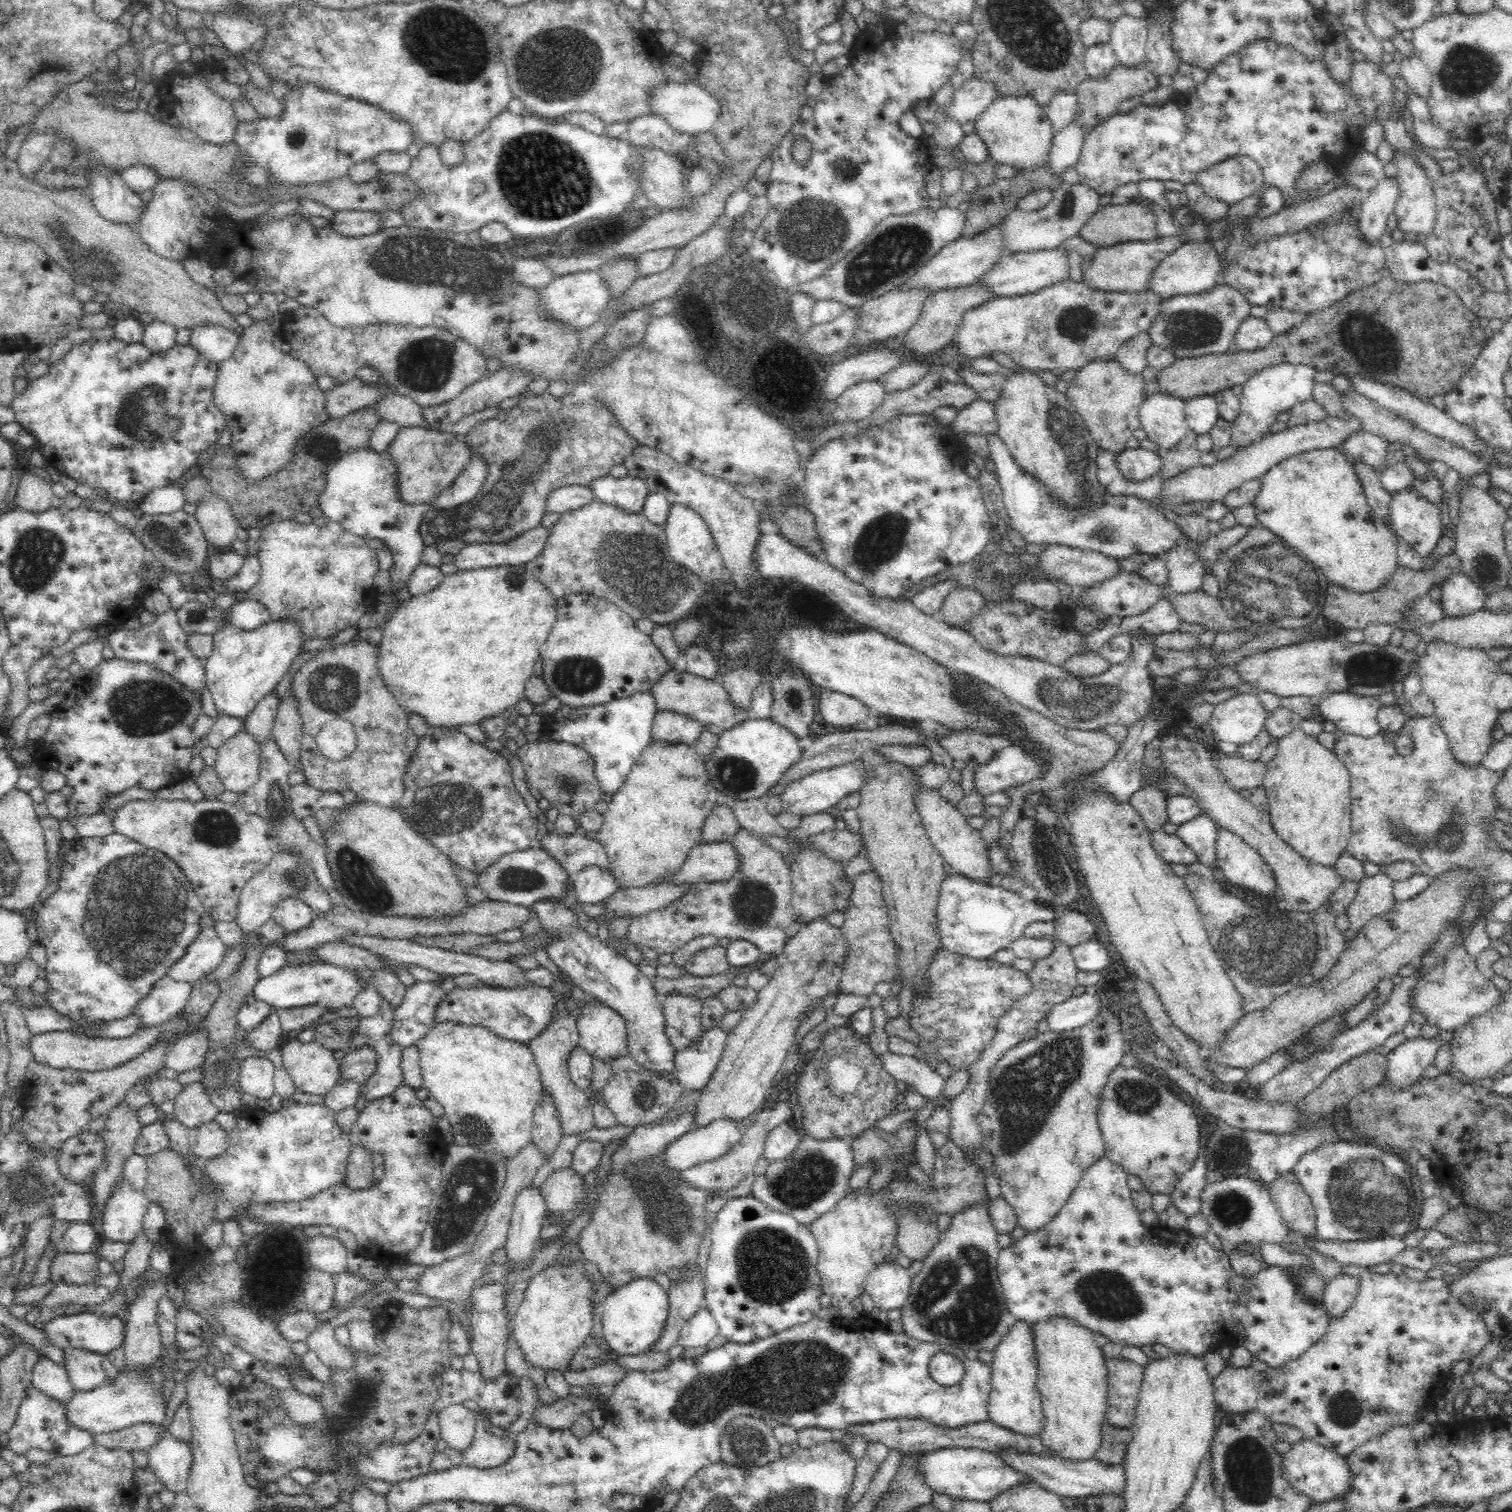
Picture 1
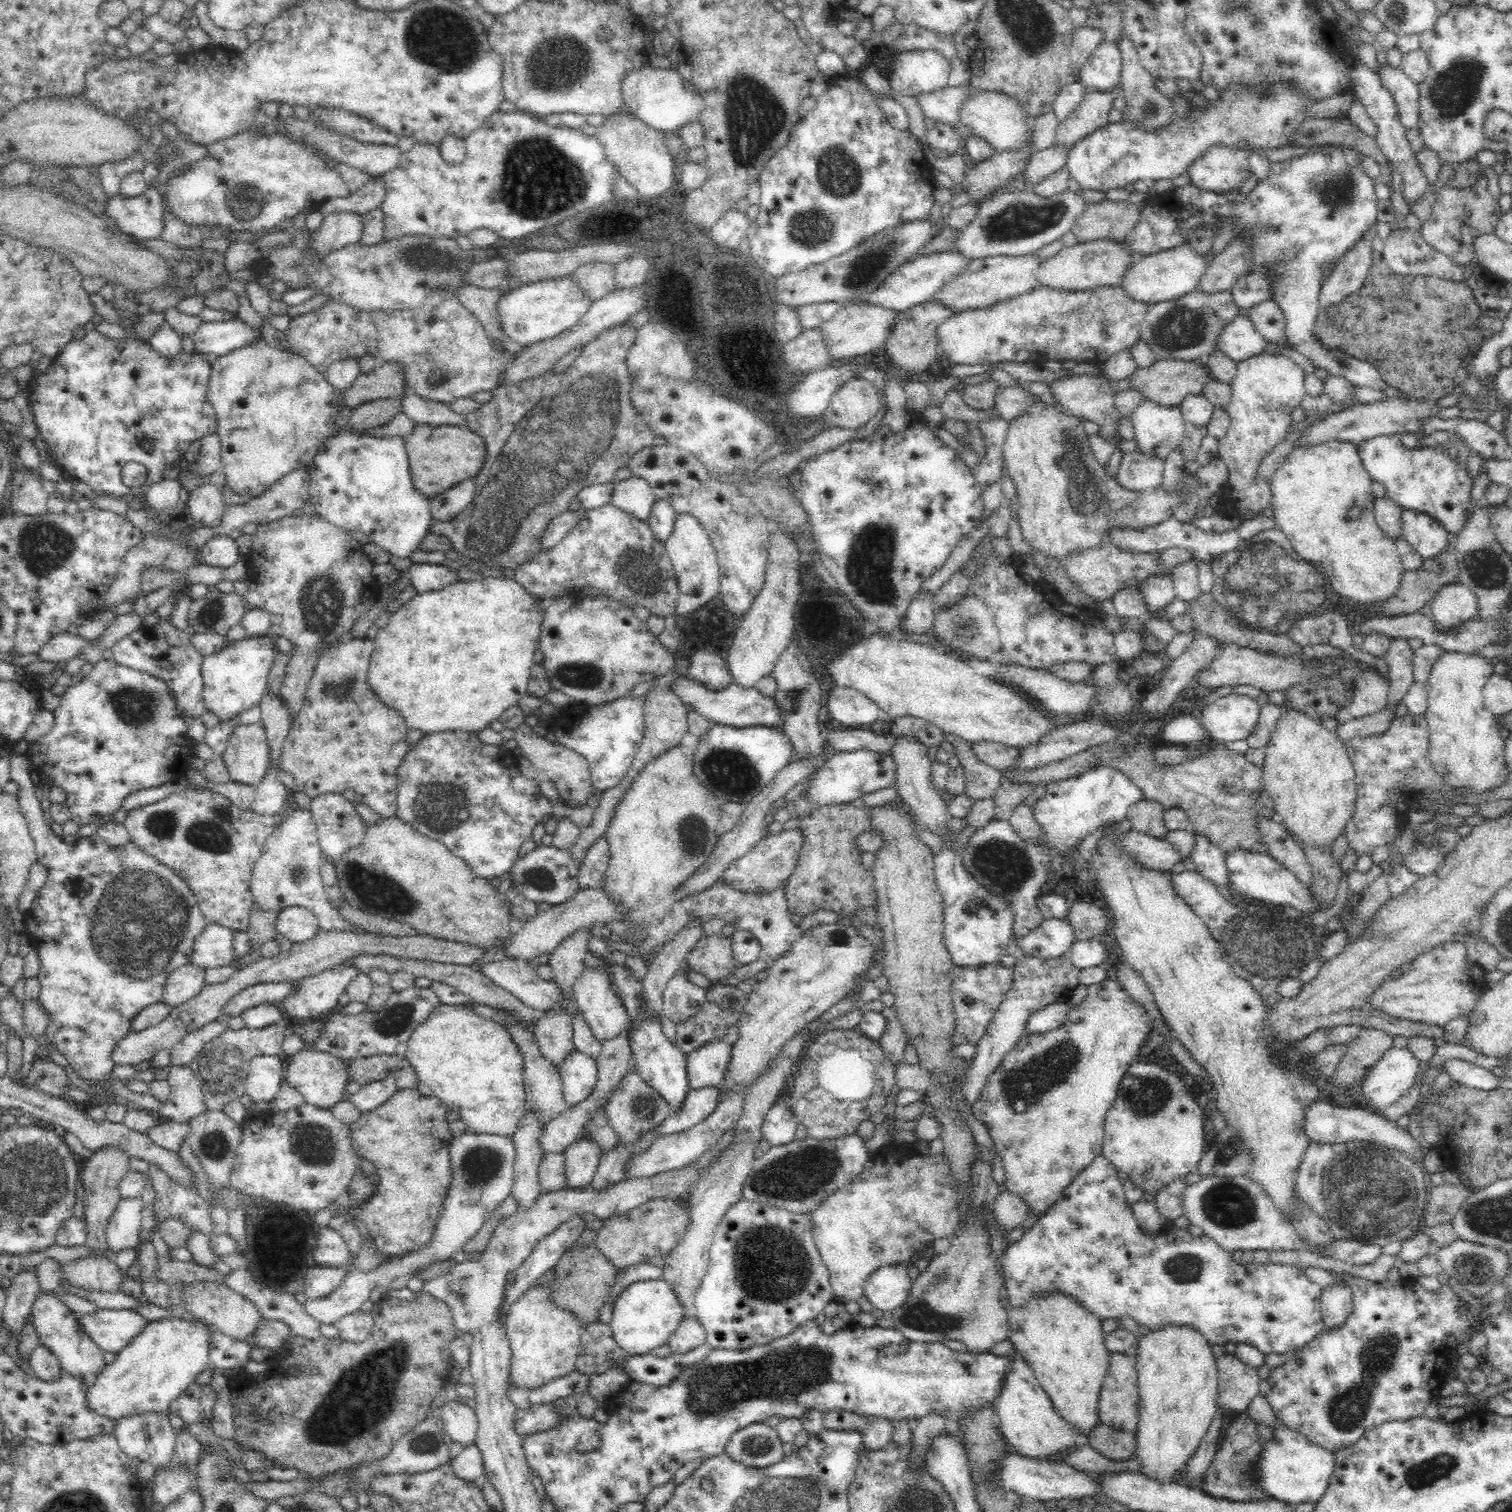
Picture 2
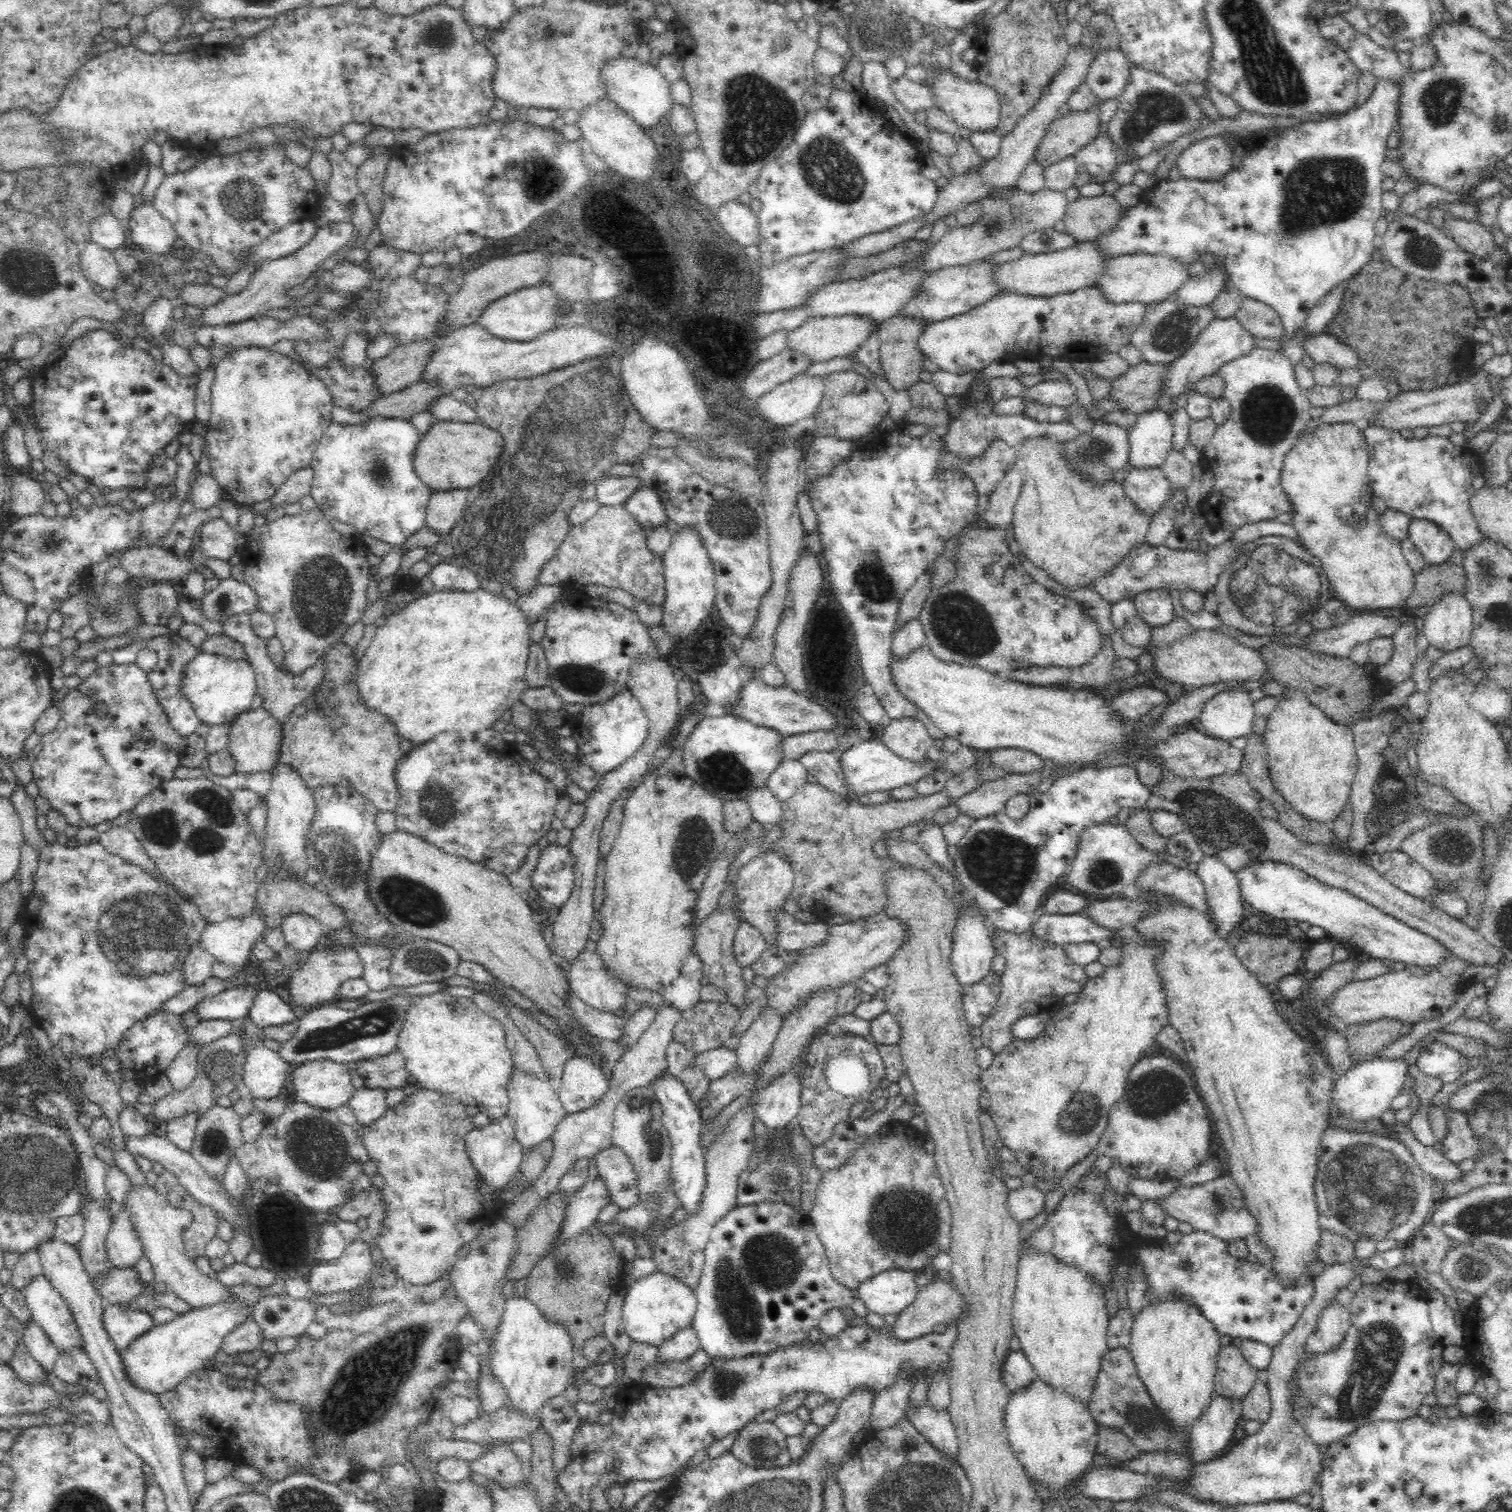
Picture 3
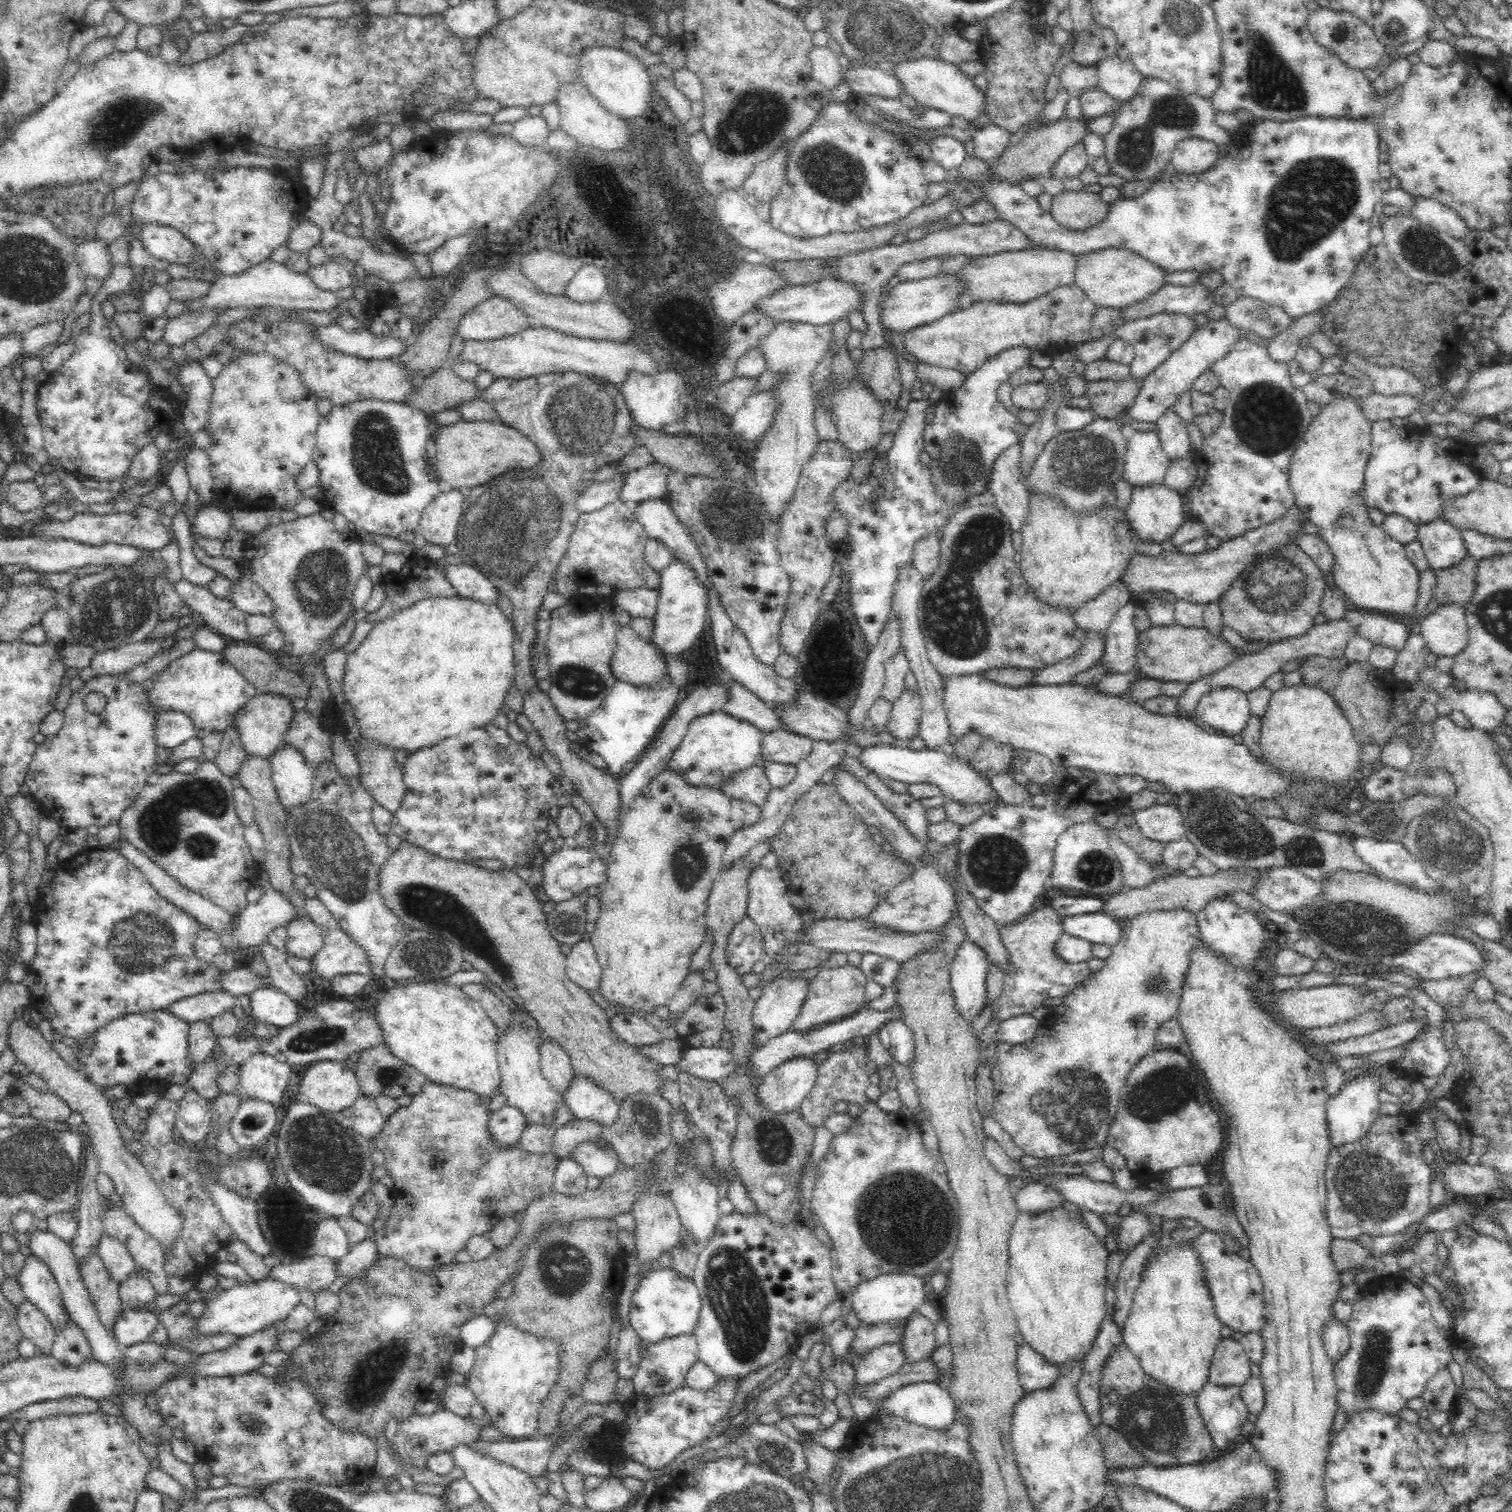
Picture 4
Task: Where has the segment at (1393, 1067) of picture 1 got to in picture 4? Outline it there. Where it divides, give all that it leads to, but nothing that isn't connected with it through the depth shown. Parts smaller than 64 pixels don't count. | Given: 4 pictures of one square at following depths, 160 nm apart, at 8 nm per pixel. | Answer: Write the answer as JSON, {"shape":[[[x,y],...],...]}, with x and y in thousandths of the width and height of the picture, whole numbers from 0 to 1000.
{"shape":[[[909,708],[903,708],[901,712],[896,714],[890,715],[889,718],[883,725],[878,728],[878,744],[880,758],[886,758],[890,755],[896,755],[901,753],[907,743],[913,737],[912,723],[915,722],[913,718],[913,714],[911,713]]]}

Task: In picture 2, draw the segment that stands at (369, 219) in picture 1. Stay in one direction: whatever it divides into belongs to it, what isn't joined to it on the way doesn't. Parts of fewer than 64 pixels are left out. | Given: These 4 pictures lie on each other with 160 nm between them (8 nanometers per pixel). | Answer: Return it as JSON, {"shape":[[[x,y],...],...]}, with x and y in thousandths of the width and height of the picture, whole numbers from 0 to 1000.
{"shape":[[[222,140],[214,142],[211,151],[206,155],[206,165],[208,168],[216,168],[229,161],[235,161],[241,152],[239,142],[236,140]]]}

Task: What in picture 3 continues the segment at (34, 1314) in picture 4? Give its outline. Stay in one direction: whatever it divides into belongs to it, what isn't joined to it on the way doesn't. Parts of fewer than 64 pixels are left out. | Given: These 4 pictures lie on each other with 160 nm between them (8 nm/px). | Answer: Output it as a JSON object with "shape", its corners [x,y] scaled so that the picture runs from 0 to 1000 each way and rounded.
{"shape":[[[22,873],[20,874],[15,879],[15,887],[24,901],[29,907],[34,907],[39,896],[37,890],[33,887],[28,878]]]}

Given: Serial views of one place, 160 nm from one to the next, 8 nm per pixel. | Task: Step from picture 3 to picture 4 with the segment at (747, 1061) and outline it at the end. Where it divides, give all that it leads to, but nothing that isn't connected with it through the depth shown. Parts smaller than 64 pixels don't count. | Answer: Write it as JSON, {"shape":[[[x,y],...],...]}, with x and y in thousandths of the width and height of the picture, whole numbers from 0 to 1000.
{"shape":[[[514,646],[505,651],[497,673],[498,693],[504,693],[508,688],[520,683],[524,679],[533,660],[533,655],[534,649],[530,647]]]}

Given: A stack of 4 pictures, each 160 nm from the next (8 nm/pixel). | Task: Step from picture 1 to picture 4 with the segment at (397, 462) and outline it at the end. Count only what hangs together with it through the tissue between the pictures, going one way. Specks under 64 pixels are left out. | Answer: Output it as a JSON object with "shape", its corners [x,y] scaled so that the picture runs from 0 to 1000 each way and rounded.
{"shape":[[[307,278],[290,282],[290,286],[285,290],[284,307],[290,318],[296,319],[300,323],[314,322],[327,315],[340,311],[340,310],[352,310],[357,306],[356,296],[340,283],[332,279]]]}

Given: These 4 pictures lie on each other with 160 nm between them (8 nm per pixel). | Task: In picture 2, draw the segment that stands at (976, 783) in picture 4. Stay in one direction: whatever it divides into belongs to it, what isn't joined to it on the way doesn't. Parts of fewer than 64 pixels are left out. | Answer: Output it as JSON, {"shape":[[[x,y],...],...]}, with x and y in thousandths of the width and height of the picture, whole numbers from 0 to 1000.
{"shape":[[[566,495],[562,497],[553,498],[548,501],[534,516],[534,521],[530,524],[536,531],[551,532],[562,531],[571,525],[593,519],[593,506],[590,499]]]}

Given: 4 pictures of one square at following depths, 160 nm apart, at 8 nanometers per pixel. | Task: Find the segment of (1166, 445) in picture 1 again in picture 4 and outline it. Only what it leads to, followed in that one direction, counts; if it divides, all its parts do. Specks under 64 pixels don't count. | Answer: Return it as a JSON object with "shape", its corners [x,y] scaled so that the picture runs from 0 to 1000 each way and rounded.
{"shape":[[[765,284],[753,284],[745,291],[743,316],[749,321],[769,320],[774,306]]]}

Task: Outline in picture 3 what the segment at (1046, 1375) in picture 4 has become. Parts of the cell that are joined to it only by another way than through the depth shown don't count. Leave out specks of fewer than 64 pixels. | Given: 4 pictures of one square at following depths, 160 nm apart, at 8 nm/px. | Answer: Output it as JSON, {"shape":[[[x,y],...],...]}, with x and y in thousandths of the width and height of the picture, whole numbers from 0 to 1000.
{"shape":[[[675,893],[667,894],[665,899],[663,901],[661,909],[663,909],[664,917],[669,921],[687,913],[684,904],[680,901],[680,897]]]}

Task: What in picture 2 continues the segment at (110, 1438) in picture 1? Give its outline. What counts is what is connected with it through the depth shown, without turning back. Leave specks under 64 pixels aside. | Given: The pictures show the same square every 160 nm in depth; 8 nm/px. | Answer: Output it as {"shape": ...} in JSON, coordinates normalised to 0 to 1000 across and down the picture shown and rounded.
{"shape":[[[110,934],[95,935],[90,937],[79,938],[77,940],[74,948],[75,950],[77,950],[77,954],[82,961],[91,966],[98,966],[103,971],[111,970],[116,964],[116,946],[111,939]]]}

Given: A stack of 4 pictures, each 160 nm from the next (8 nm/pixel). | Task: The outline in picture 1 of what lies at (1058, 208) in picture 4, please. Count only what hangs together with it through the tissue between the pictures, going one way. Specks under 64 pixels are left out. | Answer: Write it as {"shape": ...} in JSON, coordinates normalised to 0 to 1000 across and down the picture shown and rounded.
{"shape":[[[738,132],[736,135],[729,136],[725,140],[714,151],[713,156],[726,163],[731,164],[739,161],[767,158],[769,156],[765,153],[765,147],[765,142],[760,136]]]}

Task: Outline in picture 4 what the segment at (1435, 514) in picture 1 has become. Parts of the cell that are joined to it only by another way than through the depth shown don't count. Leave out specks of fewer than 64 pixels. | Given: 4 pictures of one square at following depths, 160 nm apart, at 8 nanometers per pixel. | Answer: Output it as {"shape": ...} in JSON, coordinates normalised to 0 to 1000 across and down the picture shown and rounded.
{"shape":[[[955,343],[937,347],[937,358],[947,377],[960,375],[972,368],[964,350]]]}

